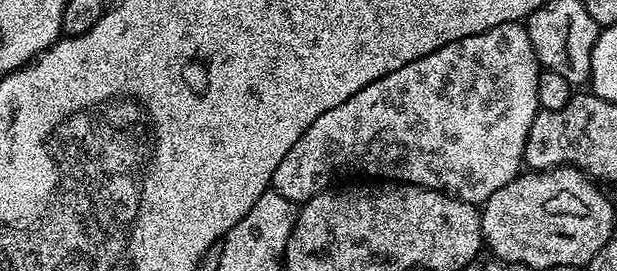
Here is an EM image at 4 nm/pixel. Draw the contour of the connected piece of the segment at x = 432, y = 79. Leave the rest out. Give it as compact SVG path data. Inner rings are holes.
M522 22L502 23L485 33L461 37L461 41L453 41L417 61L409 61L409 65L401 65L401 69L365 85L365 89L353 93L353 97L349 97L349 101L337 105L337 109L329 109L329 113L321 113L321 117L317 117L317 121L313 121L313 125L309 125L309 129L305 129L305 133L297 141L297 145L293 145L293 149L289 149L289 153L285 153L285 161L281 161L281 165L277 165L277 169L273 173L271 187L277 193L281 193L281 197L285 197L290 203L302 205L312 199L314 195L320 195L322 191L328 190L334 184L331 182L338 175L363 175L359 177L370 177L375 181L413 183L417 187L427 187L431 191L439 191L443 195L453 195L456 199L466 203L482 205L489 197L493 197L493 193L497 193L497 189L509 185L509 181L513 181L524 166L525 141L529 137L529 129L533 125L535 116L541 110L538 101L540 72L539 58L535 55L529 33Z

